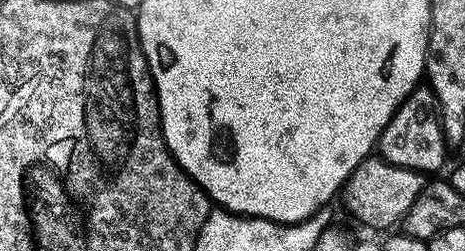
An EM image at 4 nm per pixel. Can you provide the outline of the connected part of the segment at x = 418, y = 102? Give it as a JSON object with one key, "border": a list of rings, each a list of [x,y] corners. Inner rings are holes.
{"border":[[[420,85],[410,98],[395,110],[392,121],[384,129],[376,148],[377,154],[392,167],[399,167],[427,177],[434,177],[437,171],[446,167],[446,138],[442,121],[434,105],[434,94],[429,86]]]}

